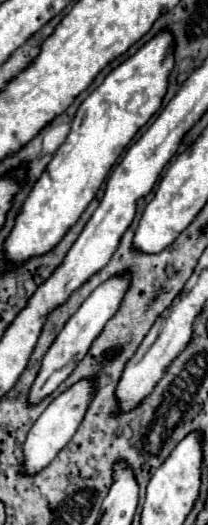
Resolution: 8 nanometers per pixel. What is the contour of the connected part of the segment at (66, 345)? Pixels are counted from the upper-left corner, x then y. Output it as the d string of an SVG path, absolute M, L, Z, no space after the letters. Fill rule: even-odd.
M130 275L108 279L106 283L102 283L100 287L96 287L92 291L92 295L82 303L82 307L68 319L68 323L64 325L64 329L60 331L60 335L56 337L56 341L50 345L50 349L46 351L46 355L42 359L40 371L38 371L38 375L36 375L36 379L34 379L32 387L30 387L30 393L28 393L28 403L30 405L38 405L46 395L54 393L56 387L74 371L74 367L78 365L78 361L90 349L92 341L100 335L100 331L106 325L106 321L118 311L122 295L126 293L126 283L130 283Z

